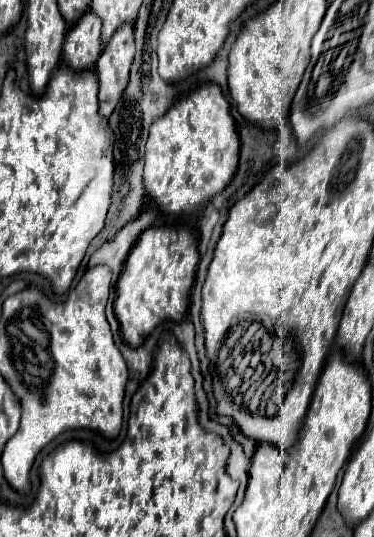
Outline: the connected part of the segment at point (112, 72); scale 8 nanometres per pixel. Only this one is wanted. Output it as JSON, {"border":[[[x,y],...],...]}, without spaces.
{"border":[[[122,26],[118,34],[110,40],[110,46],[102,50],[102,56],[96,62],[100,92],[98,92],[98,114],[110,118],[116,104],[120,102],[134,58],[134,26]]]}

